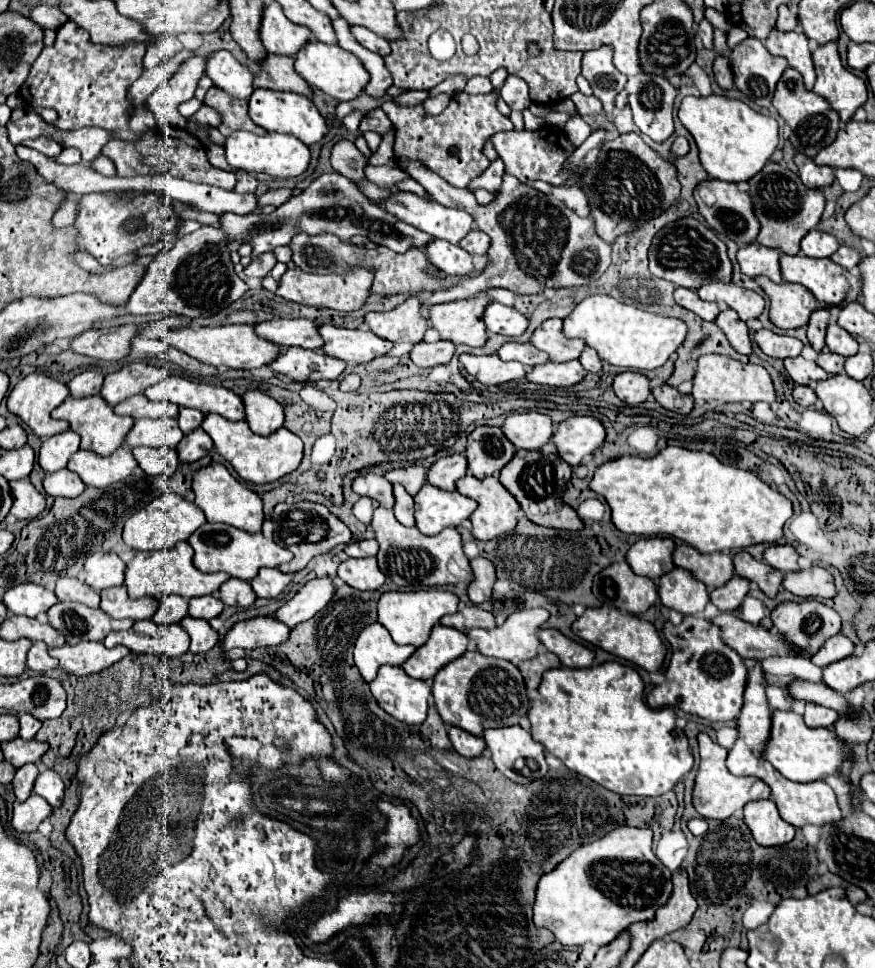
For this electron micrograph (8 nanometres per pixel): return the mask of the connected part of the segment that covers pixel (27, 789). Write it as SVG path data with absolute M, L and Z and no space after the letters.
M26 764L16 770L16 776L12 780L12 790L14 790L14 796L18 802L24 802L32 794L32 786L34 786L36 776L38 776L36 764Z

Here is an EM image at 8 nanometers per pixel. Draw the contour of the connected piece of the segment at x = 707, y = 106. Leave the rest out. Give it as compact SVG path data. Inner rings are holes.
M686 96L680 104L678 118L696 140L704 170L716 180L742 182L752 178L770 160L778 144L778 122L774 118L728 96Z

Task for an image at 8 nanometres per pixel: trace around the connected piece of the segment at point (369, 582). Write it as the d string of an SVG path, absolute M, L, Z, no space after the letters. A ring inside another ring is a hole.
M348 558L340 564L338 576L356 590L378 590L386 580L374 558Z

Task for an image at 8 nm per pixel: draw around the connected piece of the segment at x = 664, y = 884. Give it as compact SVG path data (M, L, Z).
M618 826L602 838L576 848L552 872L540 876L534 924L548 928L564 946L580 946L584 942L604 946L630 924L650 920L666 904L670 890L670 870L652 852L652 830Z

